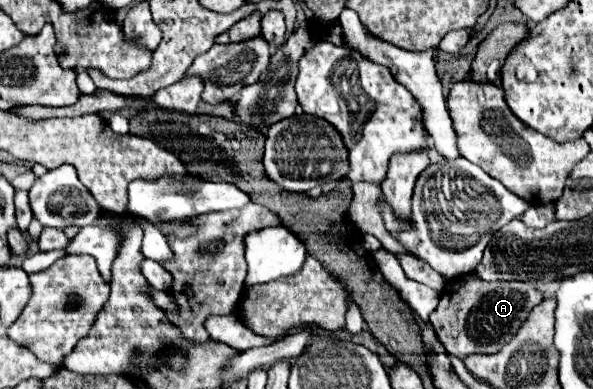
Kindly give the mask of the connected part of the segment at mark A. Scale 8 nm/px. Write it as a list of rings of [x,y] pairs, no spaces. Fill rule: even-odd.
[[[468,273],[458,279],[450,279],[444,287],[438,307],[430,313],[430,323],[436,329],[440,343],[448,355],[460,359],[468,355],[492,355],[500,351],[524,323],[534,305],[542,301],[542,295],[522,281],[494,281],[486,283]]]

